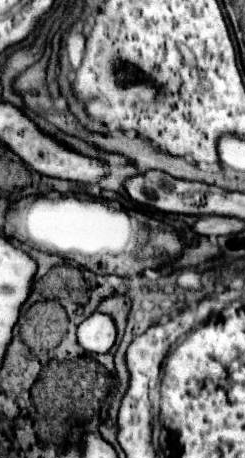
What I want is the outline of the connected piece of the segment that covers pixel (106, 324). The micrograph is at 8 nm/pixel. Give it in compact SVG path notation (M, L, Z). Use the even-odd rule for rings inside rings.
M94 312L78 326L78 342L92 354L106 354L116 342L116 324L112 316Z

